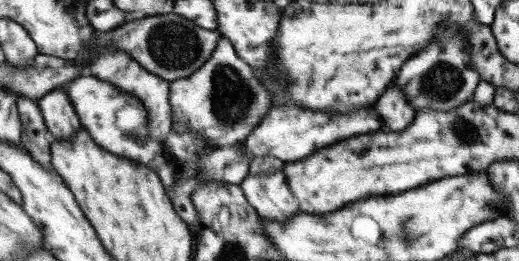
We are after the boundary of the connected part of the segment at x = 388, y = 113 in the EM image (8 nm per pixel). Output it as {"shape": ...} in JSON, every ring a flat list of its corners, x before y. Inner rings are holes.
{"shape":[[392,84,384,89,383,95,375,101,372,108,384,131,389,132,401,131,412,122,416,114,410,104,407,104,403,91]]}

